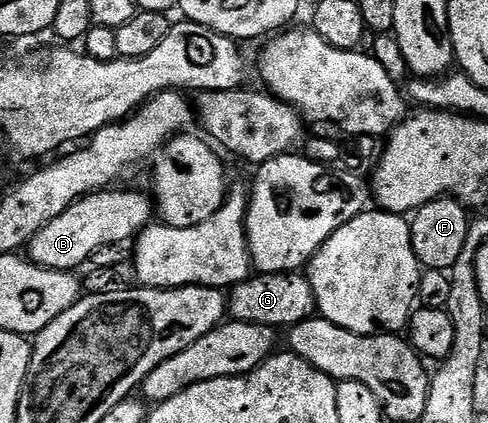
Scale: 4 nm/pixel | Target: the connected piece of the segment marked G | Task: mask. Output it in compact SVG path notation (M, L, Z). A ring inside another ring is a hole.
M254 272L246 281L240 281L232 286L227 293L227 313L230 318L239 323L255 323L266 325L275 331L287 331L293 325L298 325L314 316L317 304L315 291L311 291L311 283L304 272L295 273L258 273Z

